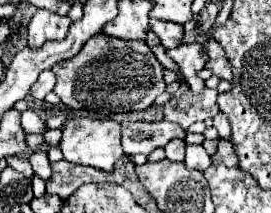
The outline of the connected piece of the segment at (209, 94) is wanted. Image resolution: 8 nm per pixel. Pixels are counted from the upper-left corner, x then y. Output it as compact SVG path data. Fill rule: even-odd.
M205 88L201 94L187 92L175 100L169 100L165 104L165 120L177 122L181 128L189 128L197 120L207 120L213 118L219 108L217 108L217 90Z

